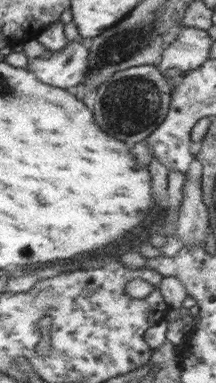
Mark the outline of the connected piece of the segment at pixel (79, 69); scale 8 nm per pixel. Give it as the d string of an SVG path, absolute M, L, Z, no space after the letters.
M31 39L24 44L27 67L43 83L67 90L84 82L88 74L88 49L81 43L86 40L68 42L59 51L47 51L37 39Z

